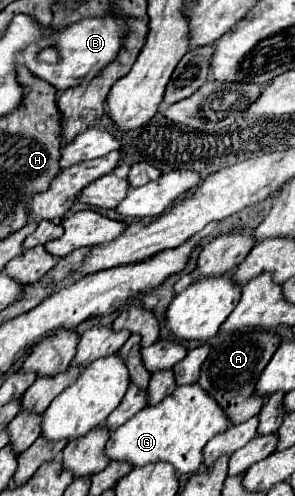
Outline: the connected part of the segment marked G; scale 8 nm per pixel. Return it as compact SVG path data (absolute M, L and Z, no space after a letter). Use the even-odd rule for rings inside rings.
M184 385L184 387L176 387L174 393L168 395L164 401L160 401L158 405L144 407L132 419L128 419L122 427L112 431L104 453L110 461L128 463L132 467L144 467L148 463L164 461L176 469L176 475L194 475L202 463L202 449L204 449L206 441L224 433L224 429L228 429L228 425L230 423L228 423L224 411L220 409L220 405L212 397L208 397L208 393L204 393L204 389L200 389L200 385Z

